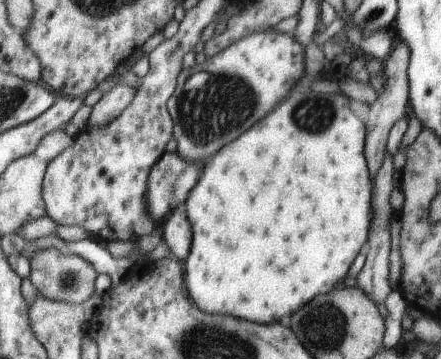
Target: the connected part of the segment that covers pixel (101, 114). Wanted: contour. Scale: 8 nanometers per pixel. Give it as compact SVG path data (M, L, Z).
M117 84L109 92L105 92L92 107L86 127L101 128L117 119L117 116L121 115L121 112L132 102L137 90L127 85Z

